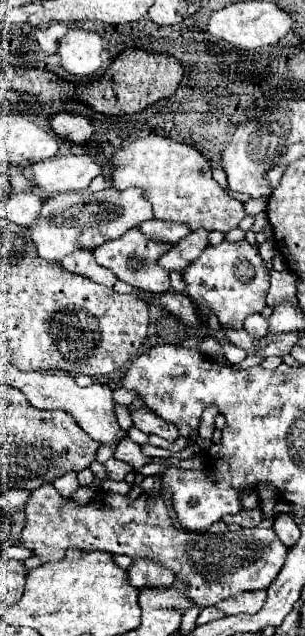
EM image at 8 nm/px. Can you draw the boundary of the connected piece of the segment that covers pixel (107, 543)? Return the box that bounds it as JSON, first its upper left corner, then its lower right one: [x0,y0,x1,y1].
[19,484,289,606]

